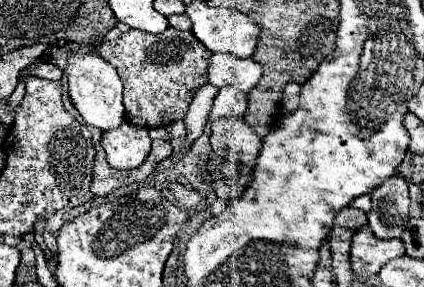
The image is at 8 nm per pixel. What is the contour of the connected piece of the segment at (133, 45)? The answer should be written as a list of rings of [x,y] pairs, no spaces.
[[[167,28],[155,36],[141,30],[129,30],[117,40],[95,46],[93,54],[105,58],[117,68],[125,86],[125,118],[127,122],[143,128],[157,128],[175,120],[185,120],[195,88],[207,84],[207,66],[211,58],[211,52],[195,38],[193,32],[181,32],[175,28]]]

